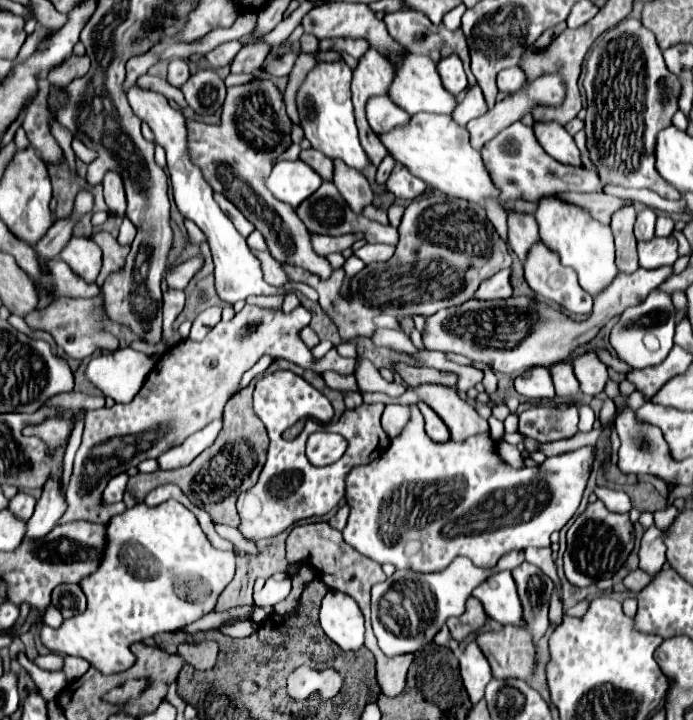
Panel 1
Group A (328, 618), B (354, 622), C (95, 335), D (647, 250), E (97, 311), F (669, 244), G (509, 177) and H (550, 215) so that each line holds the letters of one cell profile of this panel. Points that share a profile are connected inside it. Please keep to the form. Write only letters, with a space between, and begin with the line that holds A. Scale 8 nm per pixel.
A B
C E
D F
G
H

